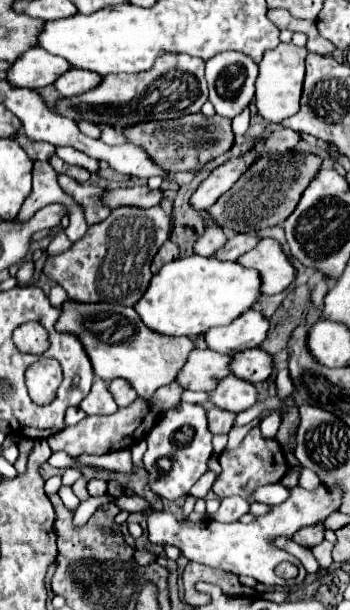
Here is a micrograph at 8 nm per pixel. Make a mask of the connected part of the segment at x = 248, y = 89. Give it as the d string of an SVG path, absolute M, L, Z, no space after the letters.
M228 50L224 54L216 54L216 58L210 58L206 62L206 80L210 88L210 102L214 104L218 114L224 114L226 118L234 118L242 112L254 98L254 80L258 74L258 66L248 58L246 54Z

